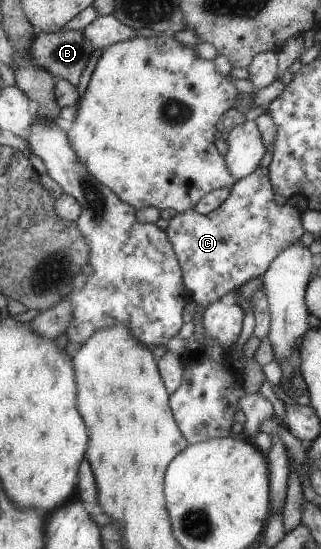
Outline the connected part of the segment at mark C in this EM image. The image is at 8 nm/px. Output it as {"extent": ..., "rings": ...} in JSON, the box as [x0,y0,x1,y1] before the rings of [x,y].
{"extent":[165,166,305,307],"rings":[[[259,166],[252,174],[238,179],[231,186],[230,196],[216,210],[203,215],[190,209],[169,220],[165,231],[182,269],[189,299],[207,307],[218,299],[232,296],[232,292],[251,278],[262,276],[282,250],[300,239],[305,232],[302,227],[302,212],[286,204],[278,206],[274,201],[274,194],[269,169]]]}

